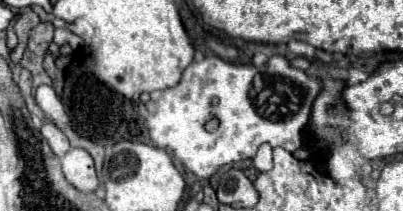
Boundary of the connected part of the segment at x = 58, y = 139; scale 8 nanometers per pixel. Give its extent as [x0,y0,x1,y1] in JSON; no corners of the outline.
[40,122,70,156]

